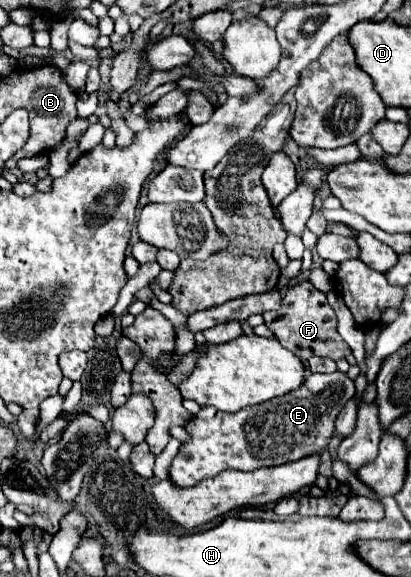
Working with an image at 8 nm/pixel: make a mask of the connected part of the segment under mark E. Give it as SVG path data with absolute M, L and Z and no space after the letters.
M333 371L333 373L309 373L305 379L305 385L301 385L299 389L295 389L283 397L265 401L261 405L245 407L237 413L223 413L223 411L217 411L215 407L203 407L193 417L193 421L185 427L189 431L191 439L185 445L181 445L177 457L173 459L173 465L169 471L171 481L179 487L193 487L199 481L203 481L207 477L215 477L225 469L255 471L259 467L275 467L275 465L299 461L303 457L321 455L331 441L333 423L337 419L337 413L353 397L355 397L355 381L343 371Z

